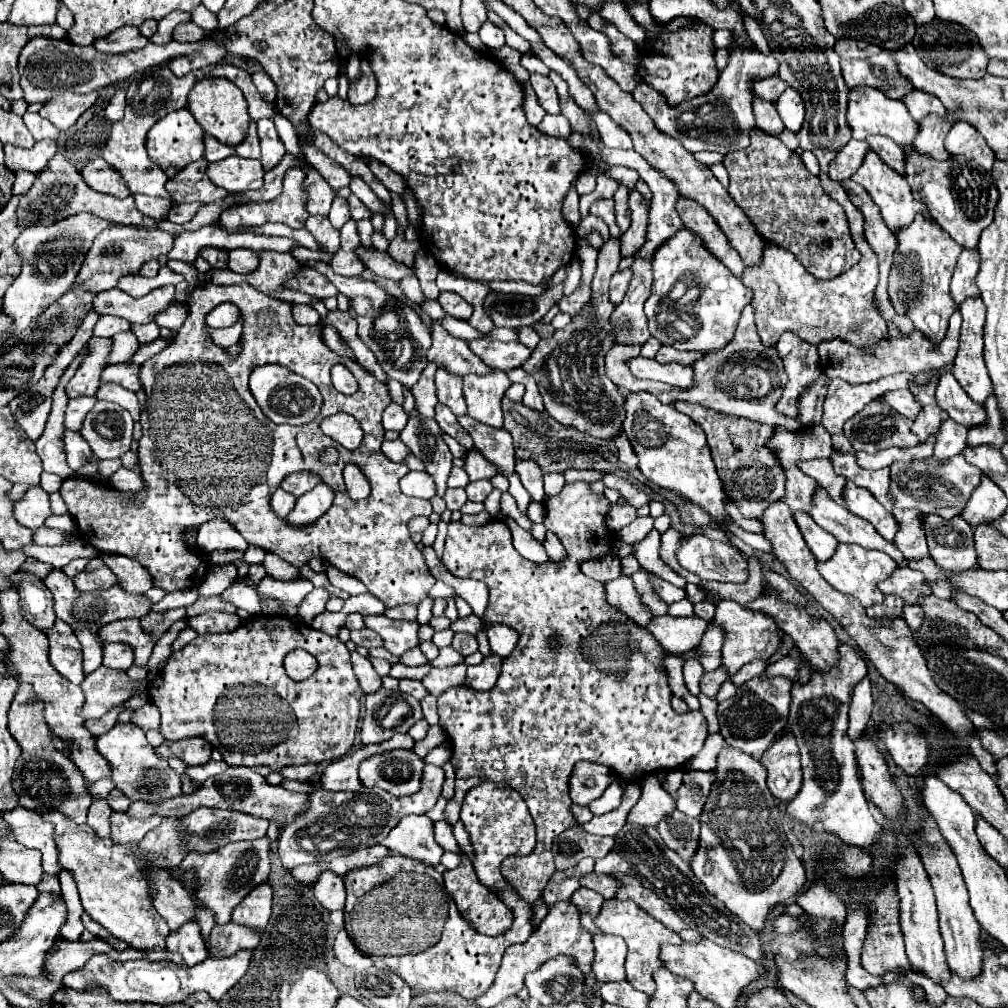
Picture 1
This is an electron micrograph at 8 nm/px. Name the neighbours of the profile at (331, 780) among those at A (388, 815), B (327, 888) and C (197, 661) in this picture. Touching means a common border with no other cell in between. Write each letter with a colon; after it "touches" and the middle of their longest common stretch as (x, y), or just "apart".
A: touches (340, 790)
B: apart
C: touches (343, 756)

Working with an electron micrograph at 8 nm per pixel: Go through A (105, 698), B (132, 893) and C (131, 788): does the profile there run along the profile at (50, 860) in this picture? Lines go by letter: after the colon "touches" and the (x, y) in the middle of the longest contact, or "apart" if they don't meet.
A: apart
B: touches (53, 838)
C: apart

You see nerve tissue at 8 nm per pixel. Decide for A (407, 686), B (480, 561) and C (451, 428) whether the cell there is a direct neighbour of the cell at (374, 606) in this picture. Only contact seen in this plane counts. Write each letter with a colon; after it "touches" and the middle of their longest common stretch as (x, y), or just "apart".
A: apart
B: apart
C: apart

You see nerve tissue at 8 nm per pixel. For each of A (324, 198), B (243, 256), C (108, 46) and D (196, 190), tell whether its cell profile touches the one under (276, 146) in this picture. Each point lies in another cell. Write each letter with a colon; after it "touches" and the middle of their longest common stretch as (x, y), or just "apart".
A: apart
B: apart
C: apart
D: apart

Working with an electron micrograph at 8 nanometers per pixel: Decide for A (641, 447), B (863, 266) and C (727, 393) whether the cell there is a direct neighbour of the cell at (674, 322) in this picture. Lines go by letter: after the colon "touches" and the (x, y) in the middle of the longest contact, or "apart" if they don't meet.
A: apart
B: touches (748, 288)
C: touches (733, 334)

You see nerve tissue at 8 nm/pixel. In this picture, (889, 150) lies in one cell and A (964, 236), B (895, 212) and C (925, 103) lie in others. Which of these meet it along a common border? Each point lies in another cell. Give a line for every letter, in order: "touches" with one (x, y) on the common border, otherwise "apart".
A: touches (905, 162)
B: touches (887, 164)
C: apart

